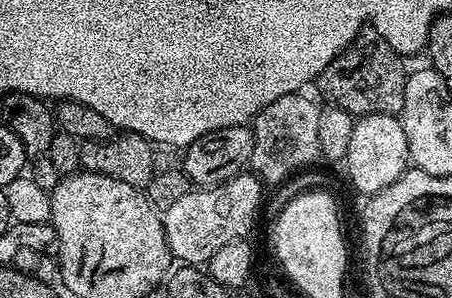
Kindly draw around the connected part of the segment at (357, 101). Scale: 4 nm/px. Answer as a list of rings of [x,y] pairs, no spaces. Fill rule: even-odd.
[[[365,26],[359,31],[358,36],[329,63],[316,80],[316,88],[326,98],[325,102],[331,107],[344,109],[349,115],[361,117],[363,115],[398,115],[404,105],[404,85],[408,74],[407,68],[402,68],[403,60],[393,51],[389,42],[372,26]]]

